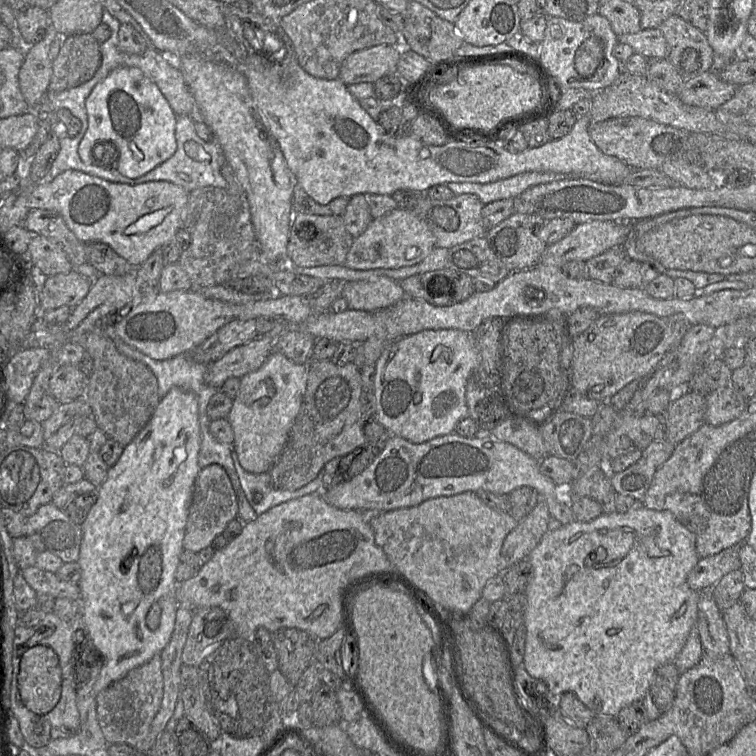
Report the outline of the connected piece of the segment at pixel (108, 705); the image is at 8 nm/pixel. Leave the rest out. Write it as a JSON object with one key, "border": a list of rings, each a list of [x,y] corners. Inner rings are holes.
{"border":[[[158,653],[97,695],[97,719],[108,745],[124,743],[135,747],[148,736],[151,723],[160,709],[163,698],[161,662],[161,653]]]}

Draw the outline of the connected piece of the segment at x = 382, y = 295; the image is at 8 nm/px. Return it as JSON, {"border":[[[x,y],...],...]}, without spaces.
{"border":[[[380,277],[372,281],[346,282],[341,297],[347,300],[351,310],[376,311],[395,305],[405,297],[405,293],[399,282],[388,277]]]}

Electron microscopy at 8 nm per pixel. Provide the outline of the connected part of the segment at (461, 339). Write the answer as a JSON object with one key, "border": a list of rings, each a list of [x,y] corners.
{"border":[[[458,329],[422,330],[387,343],[376,362],[374,395],[376,419],[392,435],[421,444],[454,432],[457,423],[468,416],[466,384],[479,364],[479,352],[471,332]]]}

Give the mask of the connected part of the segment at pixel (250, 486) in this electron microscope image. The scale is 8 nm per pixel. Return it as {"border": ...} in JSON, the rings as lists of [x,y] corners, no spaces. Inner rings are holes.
{"border":[[[234,445],[232,446],[232,457],[241,482],[241,486],[249,503],[257,515],[260,515],[272,507],[289,500],[315,492],[322,492],[324,490],[324,483],[321,472],[317,478],[299,489],[276,489],[271,485],[271,477],[269,473],[264,472],[256,474],[248,472],[243,468],[239,461]]]}

